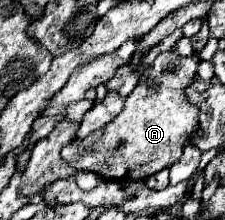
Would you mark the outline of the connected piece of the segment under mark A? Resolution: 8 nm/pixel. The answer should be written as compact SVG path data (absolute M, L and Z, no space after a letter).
M166 51L166 69L146 69L136 89L126 97L126 109L98 133L66 143L60 151L62 159L78 171L86 169L118 181L146 181L146 177L174 165L188 143L188 133L198 129L198 109L186 101L184 93L196 75L198 63L198 55L188 59Z

